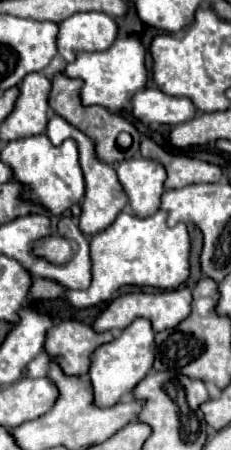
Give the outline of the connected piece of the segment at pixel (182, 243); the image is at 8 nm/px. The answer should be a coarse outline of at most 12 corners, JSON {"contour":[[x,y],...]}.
{"contour":[[165,210],[121,212],[91,238],[91,286],[75,308],[125,286],[189,278],[189,234]]}

